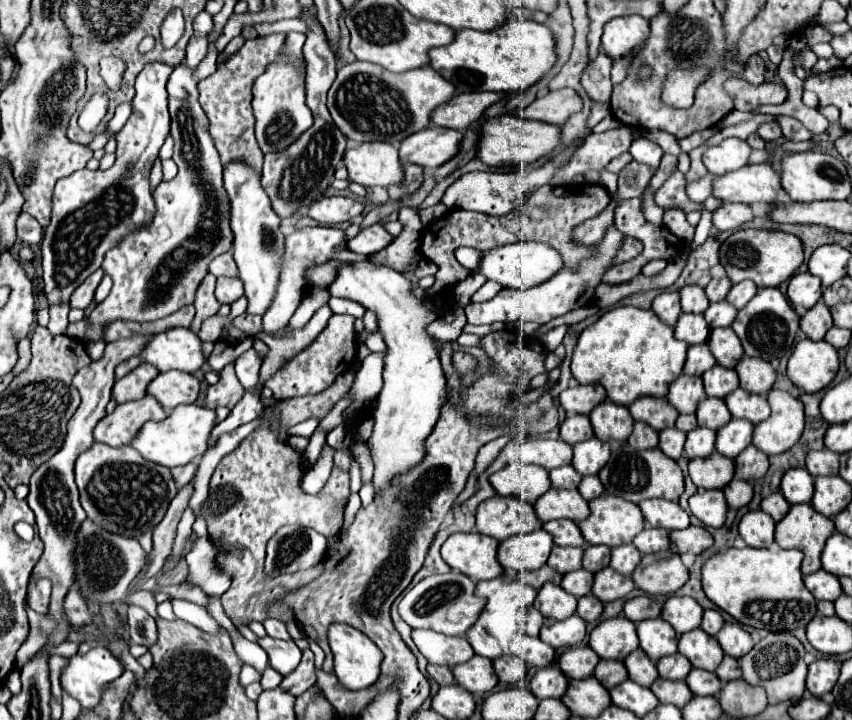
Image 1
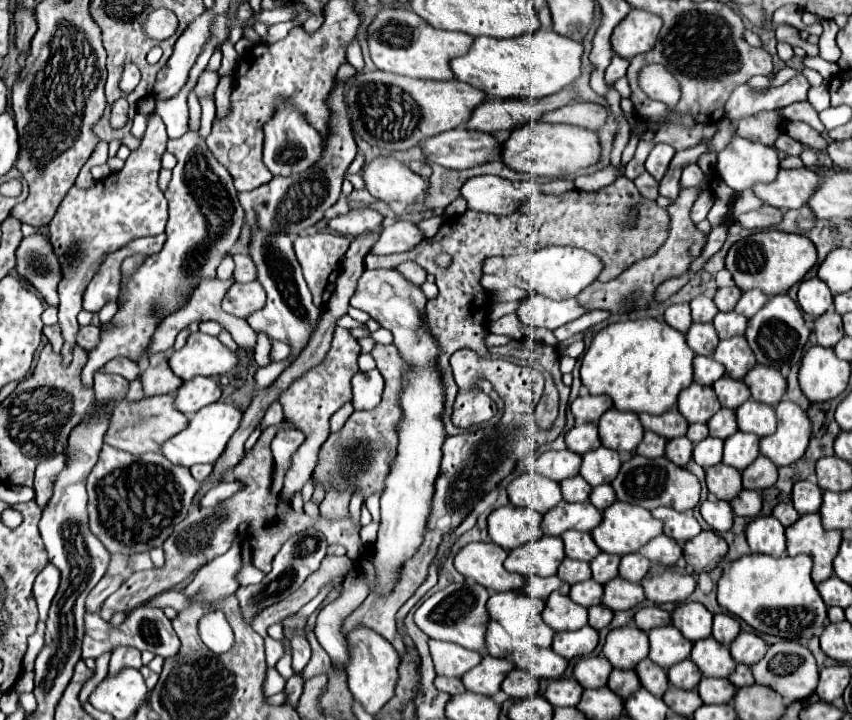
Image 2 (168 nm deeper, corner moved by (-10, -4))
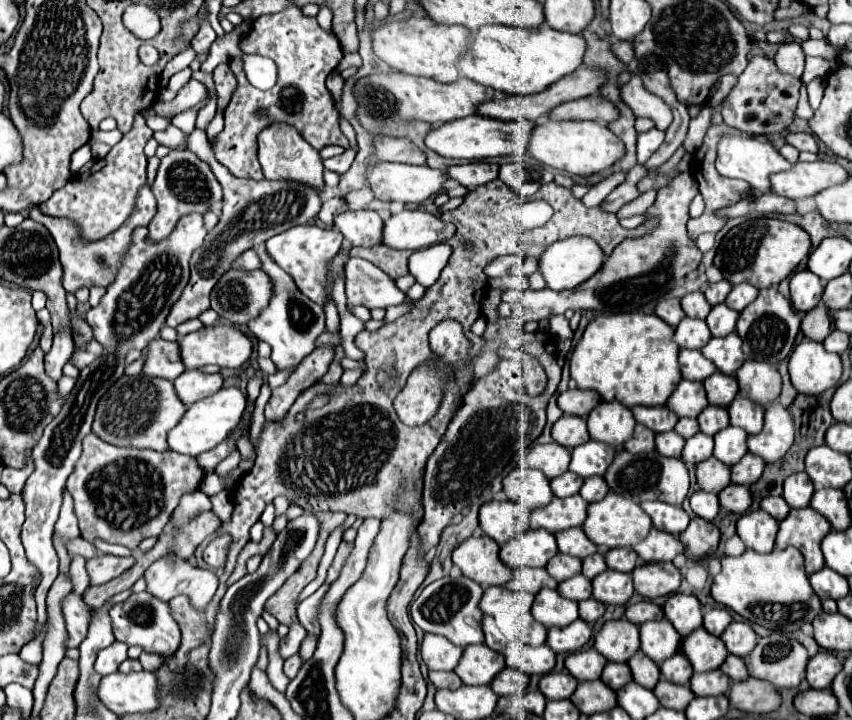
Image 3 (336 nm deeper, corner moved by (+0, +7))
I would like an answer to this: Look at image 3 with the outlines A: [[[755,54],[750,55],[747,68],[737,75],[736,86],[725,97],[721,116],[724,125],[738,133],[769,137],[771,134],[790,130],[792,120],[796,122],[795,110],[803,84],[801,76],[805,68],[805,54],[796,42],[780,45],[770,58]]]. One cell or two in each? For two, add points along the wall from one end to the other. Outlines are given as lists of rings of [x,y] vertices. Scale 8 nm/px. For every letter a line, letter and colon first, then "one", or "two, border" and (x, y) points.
A: two, border (773, 56), (775, 66), (782, 73), (800, 79)

